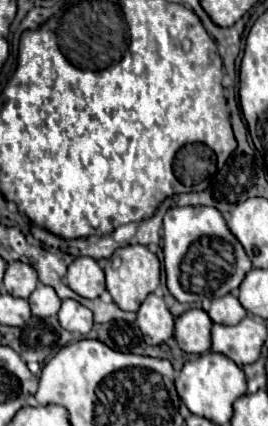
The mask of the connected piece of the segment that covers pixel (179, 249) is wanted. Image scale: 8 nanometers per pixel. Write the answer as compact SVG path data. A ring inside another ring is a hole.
M173 206L163 220L163 254L167 288L179 302L199 302L205 296L235 292L251 270L251 260L213 206Z

